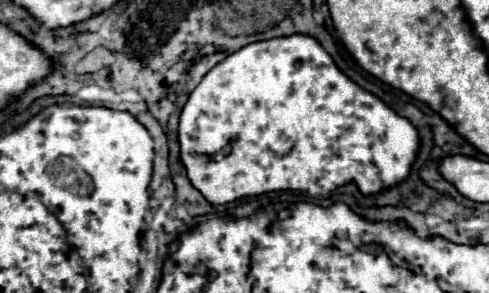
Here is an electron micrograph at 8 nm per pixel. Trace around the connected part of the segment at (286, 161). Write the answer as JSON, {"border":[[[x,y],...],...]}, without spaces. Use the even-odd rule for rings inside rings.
{"border":[[[289,35],[289,37],[277,37],[269,41],[257,41],[251,45],[241,47],[239,51],[231,53],[227,59],[223,59],[219,65],[215,65],[203,81],[191,91],[183,111],[181,111],[181,123],[179,123],[179,143],[181,143],[181,161],[187,169],[187,177],[193,183],[195,189],[203,193],[203,197],[213,203],[229,203],[241,197],[251,197],[251,195],[261,195],[269,191],[279,191],[279,189],[297,189],[297,191],[309,191],[309,195],[319,197],[327,195],[329,191],[345,185],[345,183],[357,183],[361,193],[379,193],[385,187],[391,187],[399,183],[399,177],[409,175],[409,167],[415,161],[417,149],[419,149],[419,135],[415,127],[399,117],[393,109],[389,109],[379,97],[367,93],[361,89],[357,83],[353,83],[347,75],[343,75],[337,65],[333,63],[331,55],[309,35]]]}

